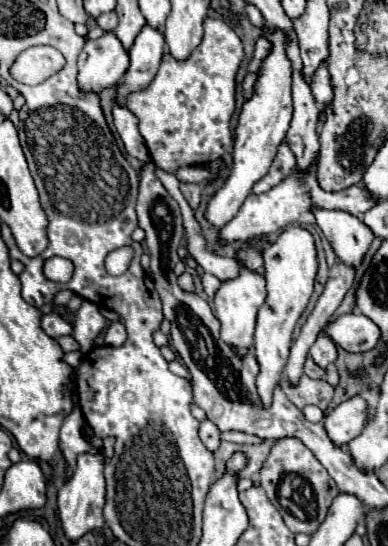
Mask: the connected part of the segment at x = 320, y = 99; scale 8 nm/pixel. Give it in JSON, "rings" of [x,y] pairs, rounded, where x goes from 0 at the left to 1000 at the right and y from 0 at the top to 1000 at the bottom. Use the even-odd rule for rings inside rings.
{"rings":[[[835,114],[835,121],[825,121],[825,128],[814,128],[814,136],[804,139],[804,172],[814,190],[825,194],[825,209],[820,209],[820,231],[835,227],[835,201],[845,198],[845,190],[856,187],[856,150],[851,150],[851,132],[845,121]]]}

